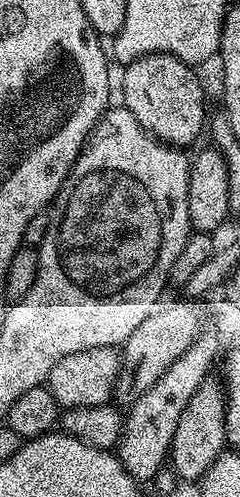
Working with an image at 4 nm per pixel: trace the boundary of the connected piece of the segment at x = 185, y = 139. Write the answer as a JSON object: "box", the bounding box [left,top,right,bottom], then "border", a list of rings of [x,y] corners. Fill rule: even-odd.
{"box":[122,53,209,147],"border":[[[154,53],[129,63],[122,72],[122,108],[130,111],[145,132],[165,145],[176,147],[188,147],[202,133],[204,136],[209,112],[207,113],[207,101],[203,98],[203,85],[192,66],[178,61],[168,53]]]}

